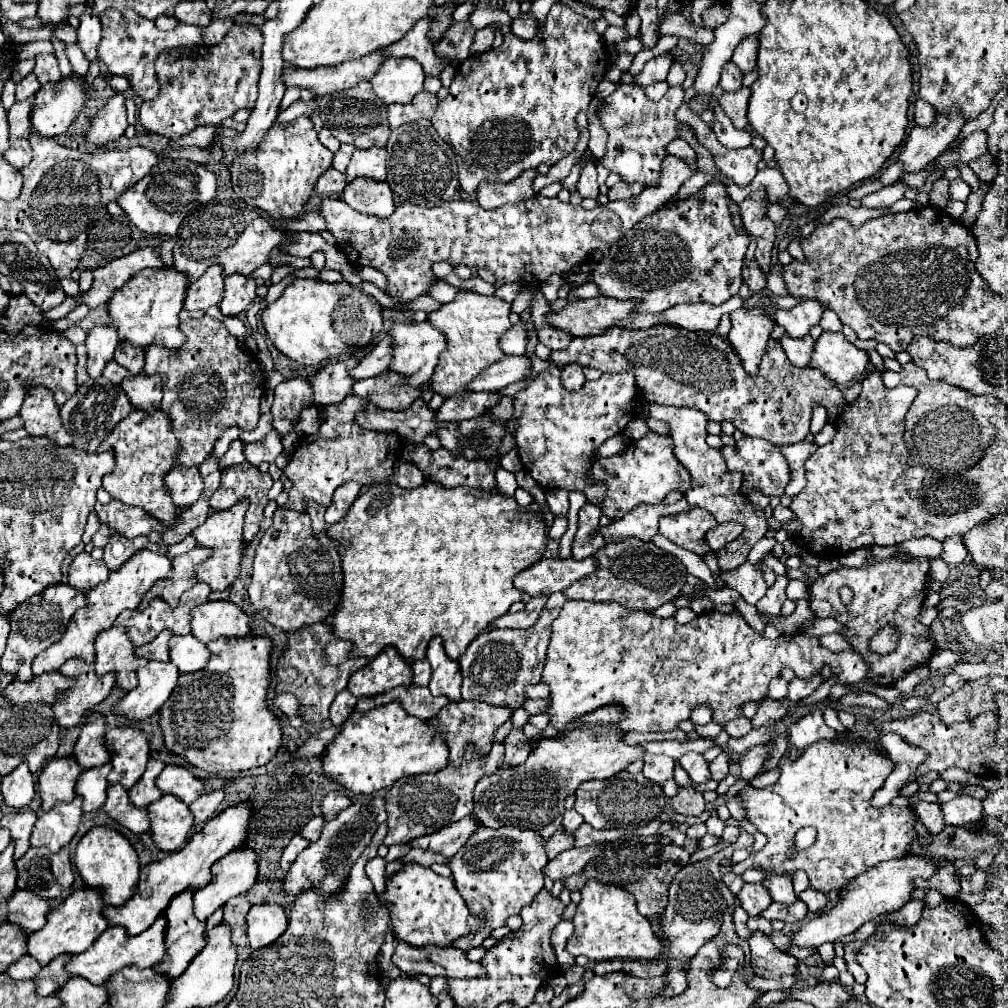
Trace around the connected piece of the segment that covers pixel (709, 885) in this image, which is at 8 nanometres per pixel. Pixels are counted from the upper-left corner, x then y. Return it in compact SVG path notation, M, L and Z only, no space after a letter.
M740 832L740 838L736 840L736 844L732 844L726 850L720 850L718 854L714 854L706 860L684 866L676 874L676 880L670 884L668 906L664 908L664 912L658 920L658 924L664 932L664 940L666 940L664 958L668 960L664 990L658 992L660 1000L678 996L686 990L688 982L686 982L684 964L690 962L706 942L710 942L714 936L718 936L722 926L722 910L726 910L736 900L734 894L726 888L726 884L720 880L720 860L726 856L732 856L734 848L752 848L752 842L754 842L754 838L750 834Z

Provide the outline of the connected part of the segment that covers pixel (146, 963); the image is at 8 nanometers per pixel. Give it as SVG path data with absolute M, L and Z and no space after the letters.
M160 916L148 930L144 930L138 936L128 936L124 928L112 926L106 932L102 932L86 952L74 954L66 962L66 972L72 976L86 978L90 984L104 984L104 980L108 980L108 976L112 976L112 972L120 968L126 966L136 966L140 970L150 968L164 958L164 928L166 928L164 916Z

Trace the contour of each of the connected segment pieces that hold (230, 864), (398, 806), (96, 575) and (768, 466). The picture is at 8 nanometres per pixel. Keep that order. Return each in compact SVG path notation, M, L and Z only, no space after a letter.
M232 850L212 866L212 880L200 892L194 892L194 916L206 922L230 898L246 894L258 876L256 856L244 850Z
M496 742L486 756L484 762L476 760L472 764L464 764L464 768L442 768L436 774L420 774L398 780L390 788L390 796L386 796L386 812L388 812L388 834L384 838L386 846L406 844L408 840L438 832L454 824L456 820L466 818L472 812L472 790L482 776L494 774L504 758L504 746Z
M82 552L74 558L70 566L70 586L76 590L88 590L107 580L110 571L102 560L94 560L90 554Z
M742 438L736 442L736 446L724 446L722 456L732 470L744 472L744 494L748 494L750 488L760 488L766 496L782 496L786 484L790 482L790 468L786 458L780 454L780 448L760 440L760 438Z

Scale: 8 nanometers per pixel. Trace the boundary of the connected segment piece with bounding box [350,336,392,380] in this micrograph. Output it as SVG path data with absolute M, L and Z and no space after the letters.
M386 336L378 346L374 346L362 360L350 370L350 376L354 380L364 380L364 378L374 378L382 372L388 370L388 364L392 360L392 340Z

